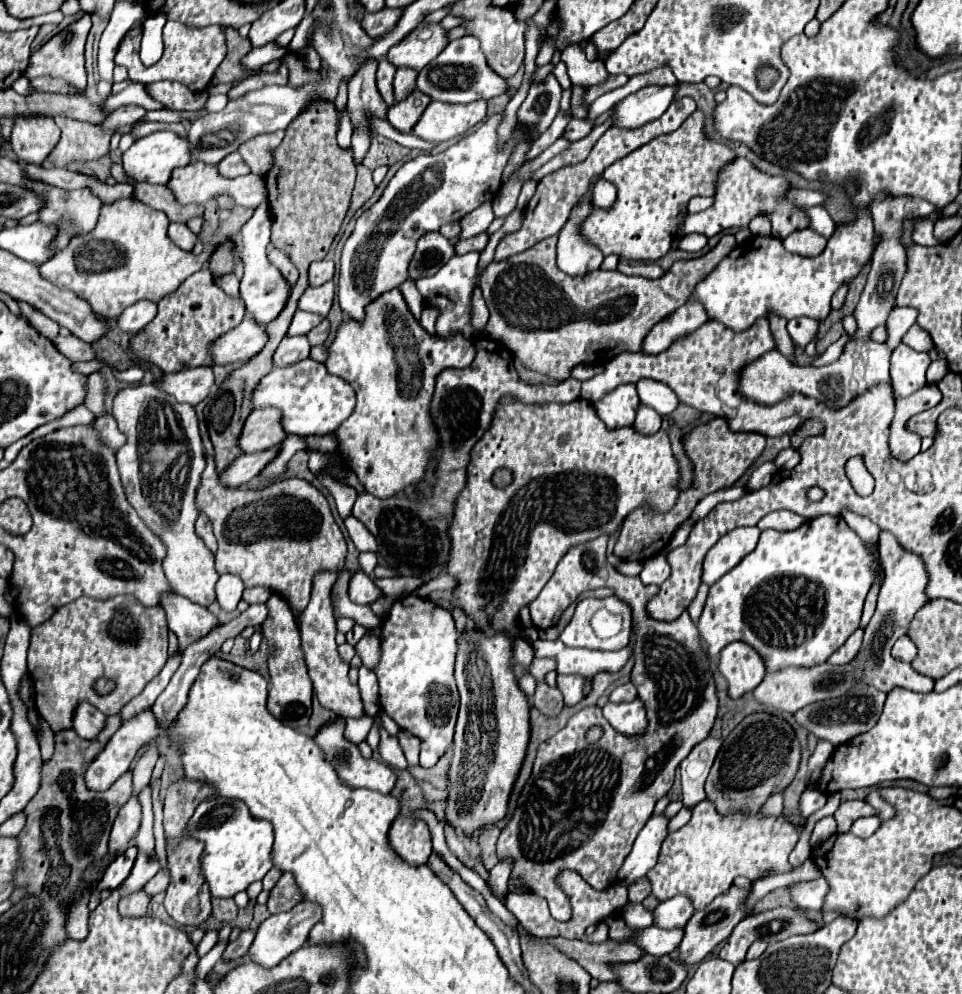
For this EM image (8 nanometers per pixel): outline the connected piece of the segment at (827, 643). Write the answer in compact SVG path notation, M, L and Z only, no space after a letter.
M818 516L792 532L764 530L756 550L710 586L704 612L698 620L710 660L716 660L718 652L730 642L742 640L758 650L768 672L782 666L808 668L826 662L858 630L864 598L876 578L874 570L882 570L878 552L872 552L842 516Z

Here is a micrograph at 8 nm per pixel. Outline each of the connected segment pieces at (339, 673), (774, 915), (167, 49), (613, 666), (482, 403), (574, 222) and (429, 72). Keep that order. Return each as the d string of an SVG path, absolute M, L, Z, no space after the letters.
M316 572L316 580L312 584L312 600L308 608L300 616L300 636L302 636L302 650L308 664L308 674L312 678L314 690L318 694L320 704L326 710L332 710L340 718L360 718L364 716L364 706L360 698L358 686L354 686L348 678L348 664L340 660L336 650L336 618L330 604L330 590L336 582L336 572Z
M774 908L774 910L768 910L768 912L760 912L760 914L752 914L748 916L744 922L740 922L734 932L730 934L730 938L726 940L726 946L721 949L719 953L720 958L732 962L734 966L742 964L744 962L744 956L746 956L746 950L752 942L756 940L764 940L764 942L778 942L778 940L784 940L784 938L790 938L792 934L808 934L808 932L814 932L818 930L820 926L810 920L806 916L806 910L804 908Z
M168 22L164 26L164 56L160 58L158 64L152 68L146 68L140 58L138 58L138 48L140 48L140 36L142 28L136 28L128 34L126 42L116 52L116 66L124 66L128 70L130 80L140 80L140 82L157 82L163 80L178 81L188 86L192 92L200 92L208 82L212 80L216 68L225 58L227 53L226 40L224 40L224 30L222 26L204 26L204 28L188 28L186 24L180 22Z
M538 640L534 652L536 658L556 658L558 674L578 674L584 678L594 678L598 672L614 674L632 658L632 646L616 652L596 652L588 648L568 648L560 640Z
M486 336L474 342L476 358L464 370L444 370L436 380L436 392L432 398L432 418L440 432L440 462L434 470L436 486L432 488L432 496L414 494L408 498L406 494L398 494L386 500L380 500L370 494L360 494L354 504L354 518L358 518L370 534L378 542L378 554L394 568L400 570L402 576L422 576L424 580L432 580L438 572L446 570L446 560L450 552L448 540L448 524L452 520L452 510L456 496L464 488L466 466L470 460L472 446L482 438L482 434L490 428L492 410L498 400L506 394L522 396L526 404L532 402L572 402L580 398L580 380L568 378L560 384L528 384L518 378L512 356L506 348L494 340L486 340Z
M590 190L576 202L558 236L558 268L570 276L598 270L604 260L602 252L594 244L588 244L584 236L580 236L580 224L584 224L588 212L592 212Z
M464 36L452 40L442 54L438 54L428 66L418 72L418 90L428 94L432 100L450 104L468 104L474 100L490 100L494 96L506 94L508 84L492 68L488 68L484 52L480 52L480 42L476 36Z

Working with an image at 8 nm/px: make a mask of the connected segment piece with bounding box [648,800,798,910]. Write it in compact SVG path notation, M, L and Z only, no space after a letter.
M702 800L692 808L692 818L686 826L682 826L676 832L668 834L668 840L664 840L658 864L648 872L652 894L664 902L676 894L686 894L696 910L704 910L716 896L726 892L736 876L744 876L748 880L758 880L764 874L776 874L776 872L788 872L792 866L788 864L788 854L798 842L798 830L792 824L792 820L784 814L780 816L764 816L760 812L734 812L734 814L718 814L716 806L710 800Z

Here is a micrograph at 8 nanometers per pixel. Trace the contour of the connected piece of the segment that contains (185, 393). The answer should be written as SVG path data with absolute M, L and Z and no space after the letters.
M186 368L176 374L166 374L156 386L172 394L178 402L196 406L212 392L214 374L212 368Z

